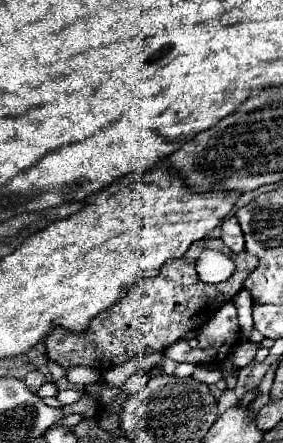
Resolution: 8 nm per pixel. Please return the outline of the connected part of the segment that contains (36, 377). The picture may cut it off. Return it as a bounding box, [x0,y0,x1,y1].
[23,370,45,394]

